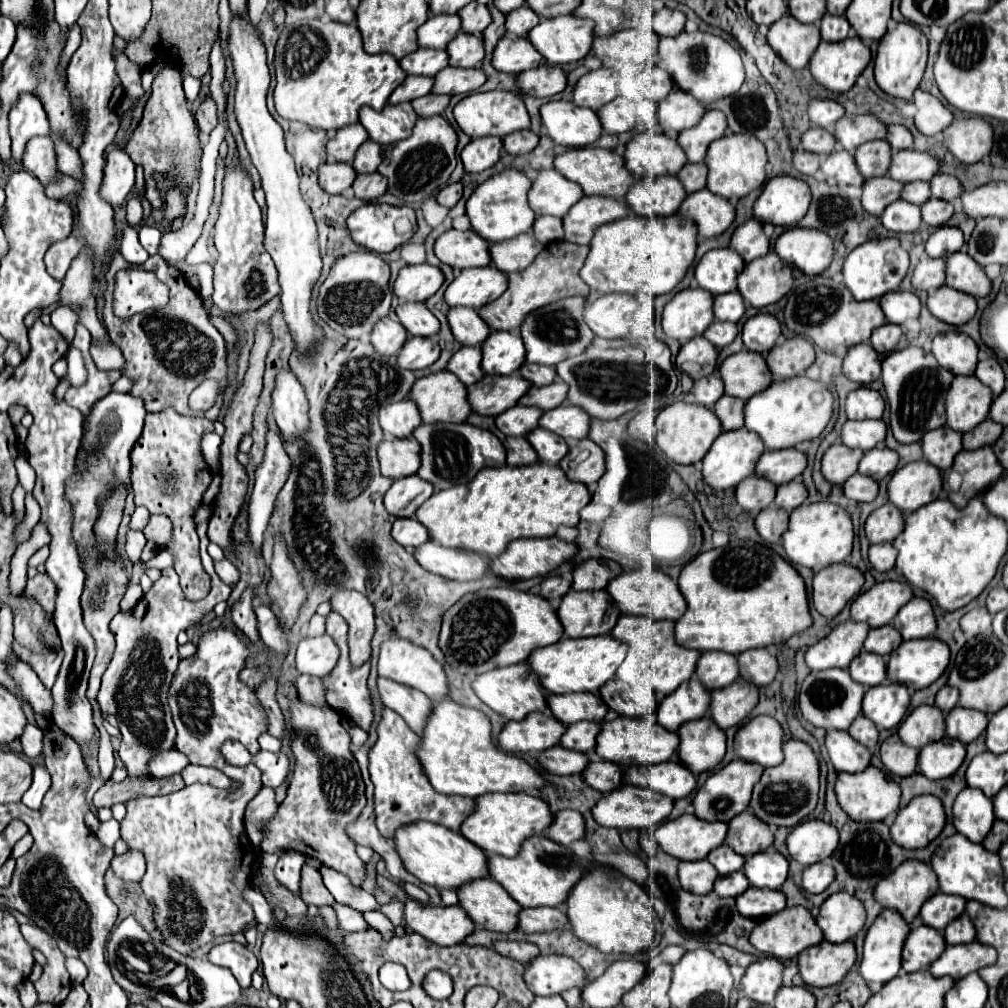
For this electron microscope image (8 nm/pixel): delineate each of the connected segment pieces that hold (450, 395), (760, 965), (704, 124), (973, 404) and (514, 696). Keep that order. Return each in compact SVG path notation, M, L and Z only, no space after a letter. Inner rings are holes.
M448 370L420 378L408 398L418 404L424 422L466 422L466 418L472 414L466 386Z
M762 958L748 966L742 978L742 994L750 1000L772 1004L778 990L782 988L784 964L776 958Z
M708 110L700 124L682 130L678 136L678 144L684 148L688 162L702 162L710 142L728 134L726 116L720 110Z
M956 376L946 396L948 426L968 432L986 420L992 404L992 390L976 376Z
M528 662L484 672L474 680L472 688L484 704L488 704L494 712L498 712L506 720L520 720L520 718L526 718L530 712L542 712L548 708L544 688L538 676L530 670Z

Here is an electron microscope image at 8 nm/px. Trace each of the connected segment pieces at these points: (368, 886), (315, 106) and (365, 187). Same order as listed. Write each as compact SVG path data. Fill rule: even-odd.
M374 854L370 862L366 863L367 874L366 874L366 878L364 882L361 884L362 888L364 888L364 890L366 890L367 892L370 892L371 894L373 894L373 892L376 889L375 868L376 868L376 863L378 862L378 860L380 860L380 858L378 858L378 854Z
M302 20L286 26L276 44L276 88L274 88L274 104L276 112L286 120L298 120L312 128L322 130L338 130L348 124L358 122L358 110L362 106L372 106L374 110L382 110L388 102L388 96L398 88L406 72L398 66L398 60L392 54L366 54L362 48L360 30L356 24L340 24L340 22L320 22L320 20Z
M380 172L358 174L358 178L354 180L352 188L356 192L356 198L370 202L370 200L376 200L378 196L382 196L386 192L388 182L386 182L386 178Z

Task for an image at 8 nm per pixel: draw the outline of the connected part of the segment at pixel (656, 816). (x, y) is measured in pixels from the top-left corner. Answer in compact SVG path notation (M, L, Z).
M624 784L618 790L612 790L610 794L604 794L598 800L598 804L594 806L592 814L594 814L594 820L600 826L606 826L606 828L636 828L636 830L642 830L642 828L650 828L650 826L656 826L662 820L666 820L672 812L672 806L674 806L674 800L666 798L664 794L658 794L656 790L646 790L642 786Z

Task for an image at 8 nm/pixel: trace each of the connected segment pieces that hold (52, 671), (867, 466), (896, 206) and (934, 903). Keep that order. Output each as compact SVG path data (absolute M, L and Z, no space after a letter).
M16 642L12 644L12 648L22 660L26 660L26 662L30 662L30 666L34 666L34 672L38 674L38 678L42 680L42 684L46 688L54 686L60 664L62 664L62 650L58 650L56 654L54 652L50 652L50 654L32 654L30 650L20 648Z
M878 446L874 450L868 450L864 458L860 460L860 474L866 474L874 480L882 480L890 476L898 466L898 454L886 446Z
M896 200L894 204L890 204L880 216L880 220L884 228L892 232L916 232L924 224L920 206L910 204L906 200Z
M934 894L920 910L920 916L926 926L932 926L936 930L944 930L954 918L958 918L964 912L966 900L952 894Z

